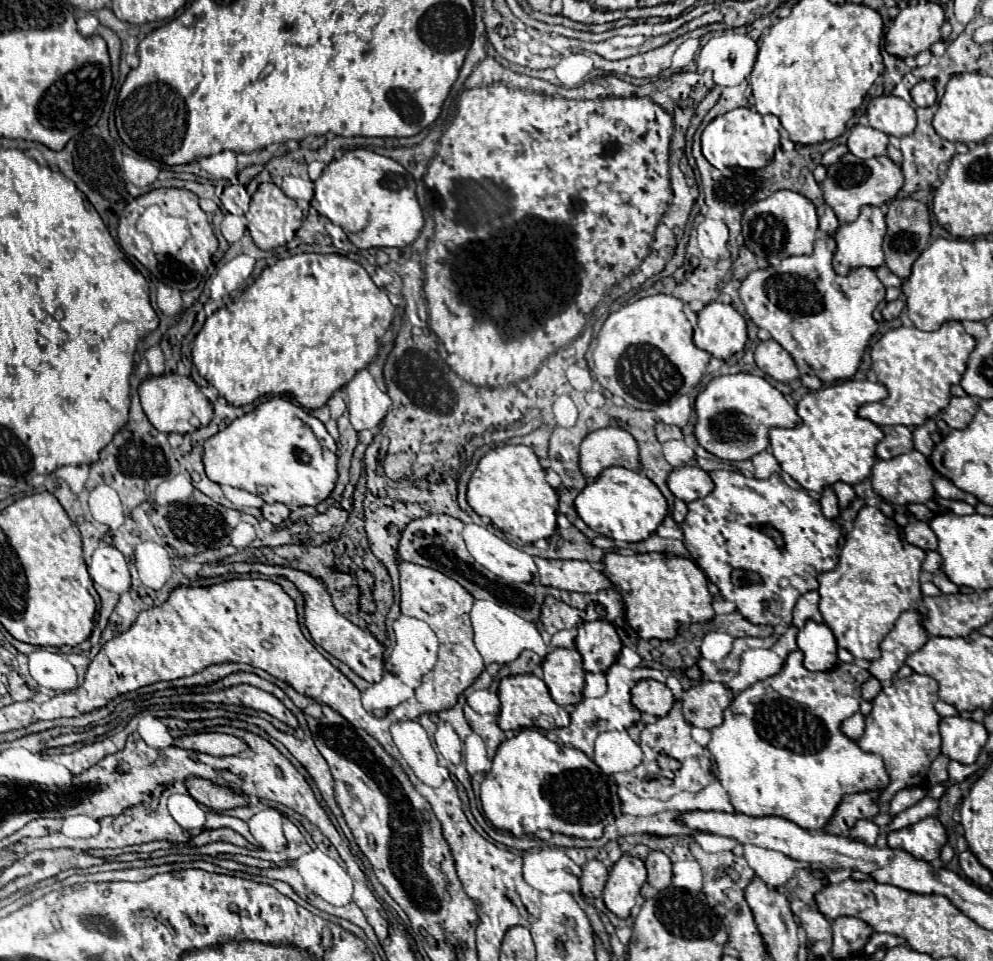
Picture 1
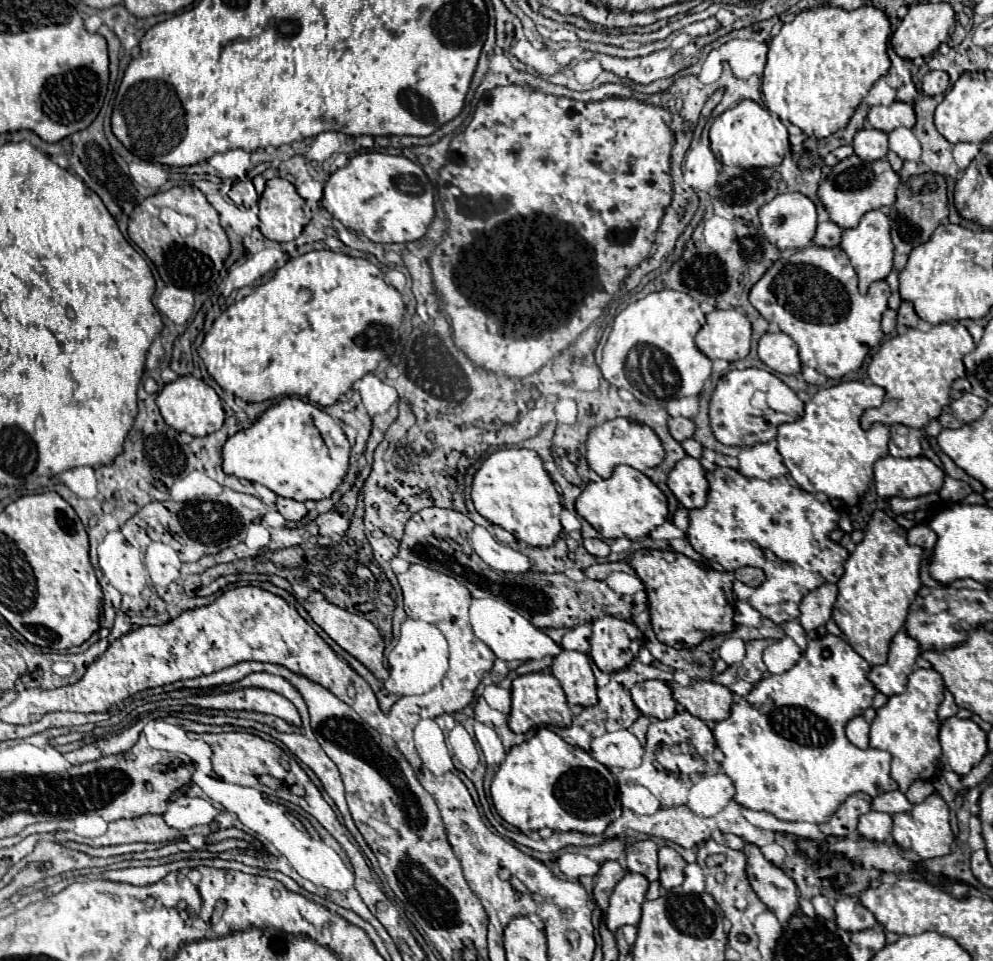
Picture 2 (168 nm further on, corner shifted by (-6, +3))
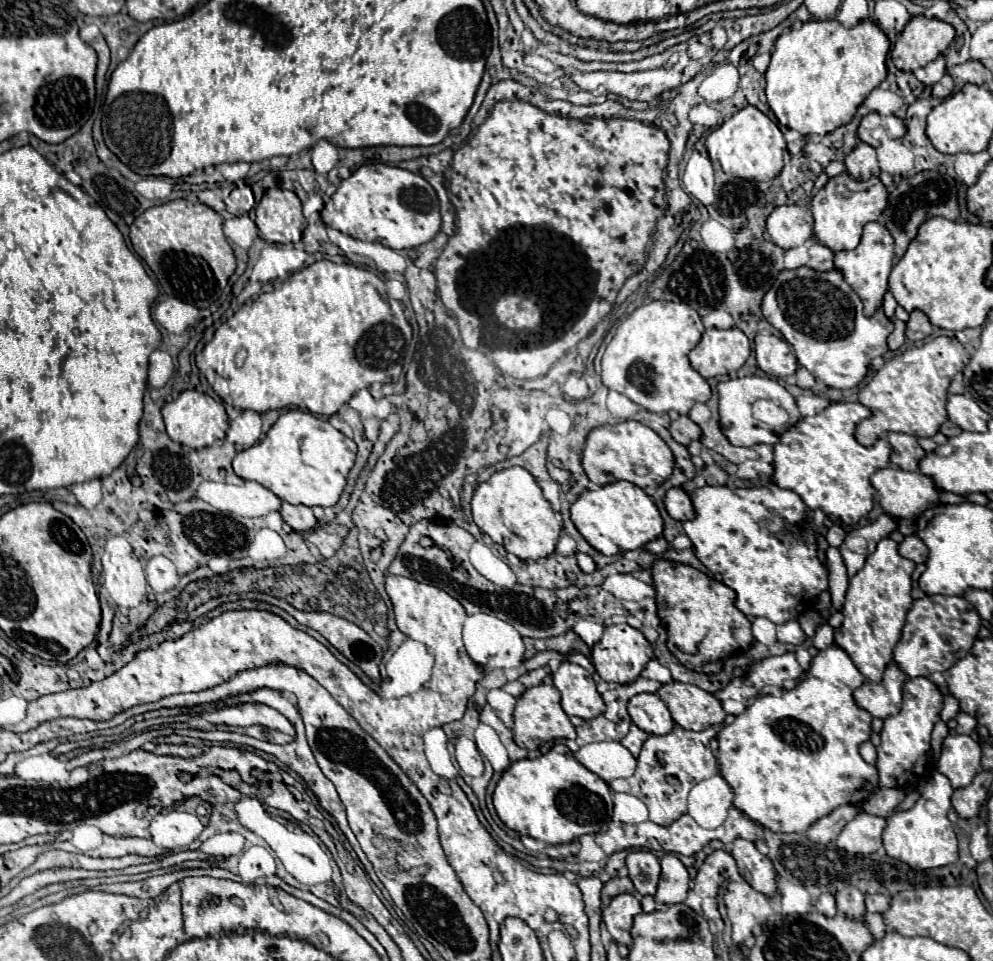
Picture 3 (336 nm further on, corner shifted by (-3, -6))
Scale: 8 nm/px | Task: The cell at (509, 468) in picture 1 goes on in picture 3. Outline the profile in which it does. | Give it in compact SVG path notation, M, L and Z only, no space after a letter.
M510 466L494 472L486 482L478 484L472 496L472 518L494 544L504 546L506 552L518 556L520 560L540 560L550 556L560 534L558 514L544 498L534 476L522 466Z

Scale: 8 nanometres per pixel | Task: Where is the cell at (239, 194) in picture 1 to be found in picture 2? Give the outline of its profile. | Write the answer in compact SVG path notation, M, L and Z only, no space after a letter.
M251 180L235 183L228 195L237 206L258 210L257 201L259 200L259 195Z

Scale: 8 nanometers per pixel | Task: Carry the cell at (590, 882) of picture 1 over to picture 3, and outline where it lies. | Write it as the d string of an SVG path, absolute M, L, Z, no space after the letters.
M626 876L626 878L612 878L604 884L602 888L602 908L606 908L610 904L610 900L622 892L636 892L634 890L634 884L632 880Z

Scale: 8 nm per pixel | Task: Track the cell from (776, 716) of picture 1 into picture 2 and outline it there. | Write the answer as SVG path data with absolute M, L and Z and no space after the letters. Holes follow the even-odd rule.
M827 633L825 637L807 643L803 657L793 669L783 675L761 679L747 697L733 703L731 715L715 725L713 735L717 747L725 755L721 767L735 785L735 801L739 805L767 811L781 821L807 821L819 825L827 821L849 795L867 793L877 797L897 789L889 773L891 755L879 749L859 749L845 735L845 725L853 717L863 715L877 693L873 683L867 679L869 669L871 665L857 655L843 637ZM823 651L829 651L829 655L823 657Z

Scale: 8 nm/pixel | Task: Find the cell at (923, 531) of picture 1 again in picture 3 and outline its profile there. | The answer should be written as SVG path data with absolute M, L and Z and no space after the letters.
M906 536L904 542L900 544L898 552L900 552L900 556L904 556L916 564L926 562L926 558L928 558L928 548L918 536Z

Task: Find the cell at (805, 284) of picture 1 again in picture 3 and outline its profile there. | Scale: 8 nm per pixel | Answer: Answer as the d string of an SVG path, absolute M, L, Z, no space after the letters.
M808 266L796 270L782 270L762 300L762 314L794 348L798 364L804 366L818 382L830 388L858 386L858 382L868 372L870 360L874 356L881 356L888 352L886 338L892 332L892 320L886 318L882 308L878 308L872 316L864 316L860 296L852 290L852 286L848 286L842 272L836 268L828 272L816 272Z

